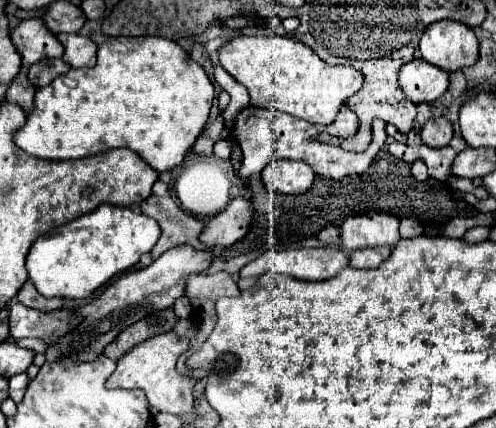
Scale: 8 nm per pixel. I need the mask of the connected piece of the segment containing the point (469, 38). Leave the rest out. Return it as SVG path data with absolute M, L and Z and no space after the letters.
M439 20L425 28L419 50L429 64L455 72L477 62L479 40L469 26L455 20Z

